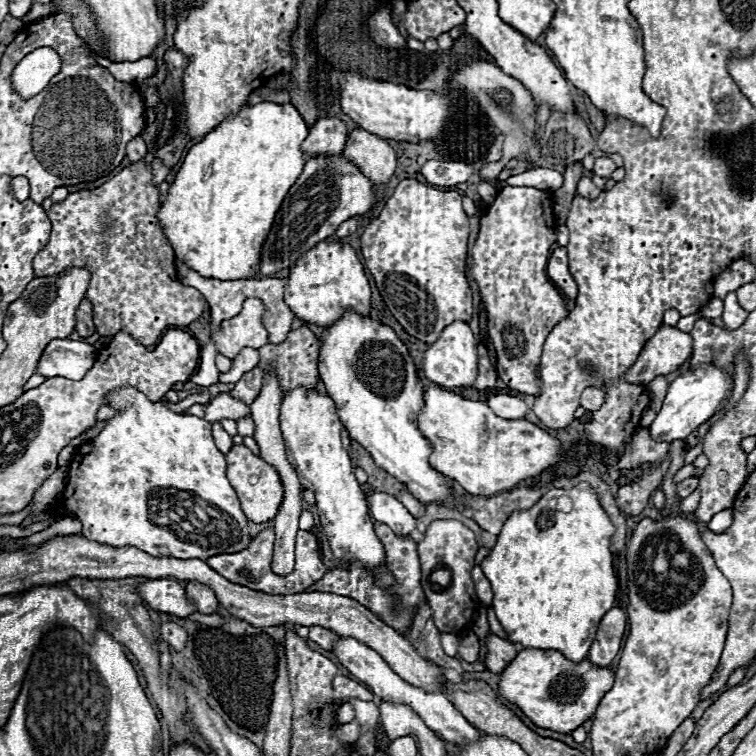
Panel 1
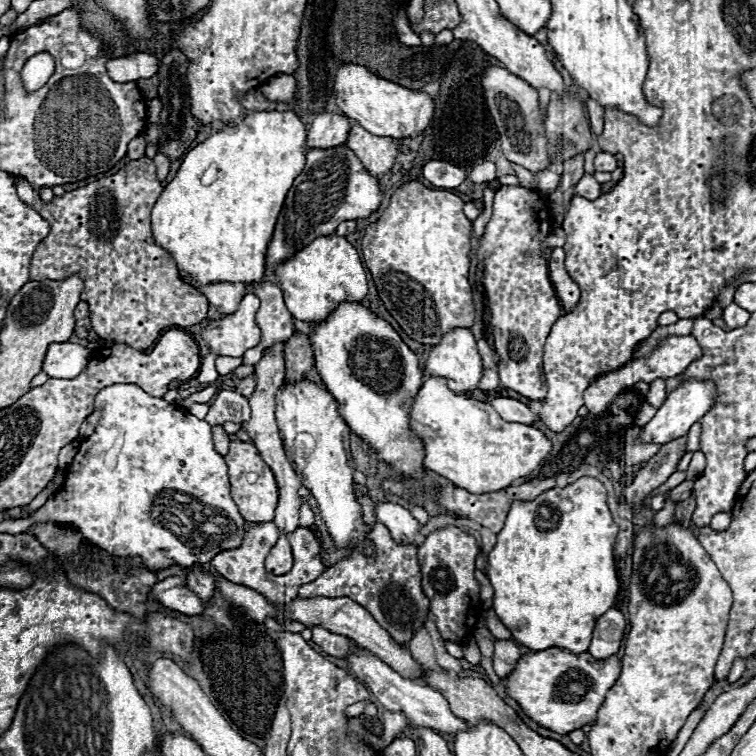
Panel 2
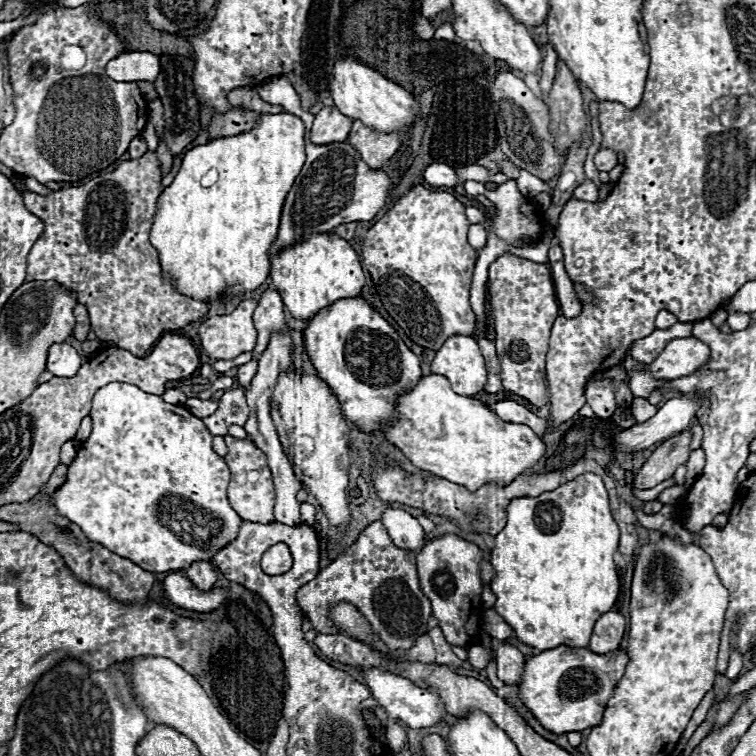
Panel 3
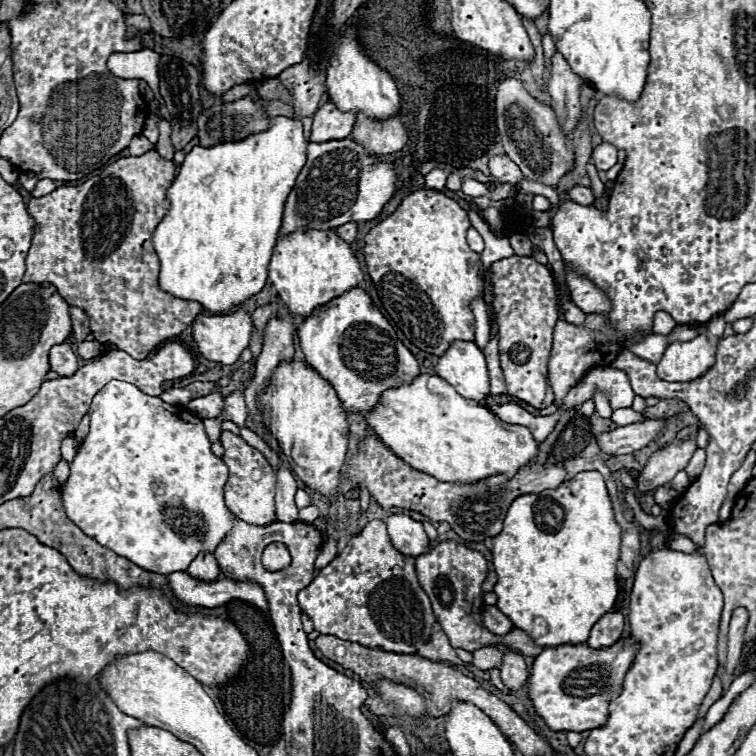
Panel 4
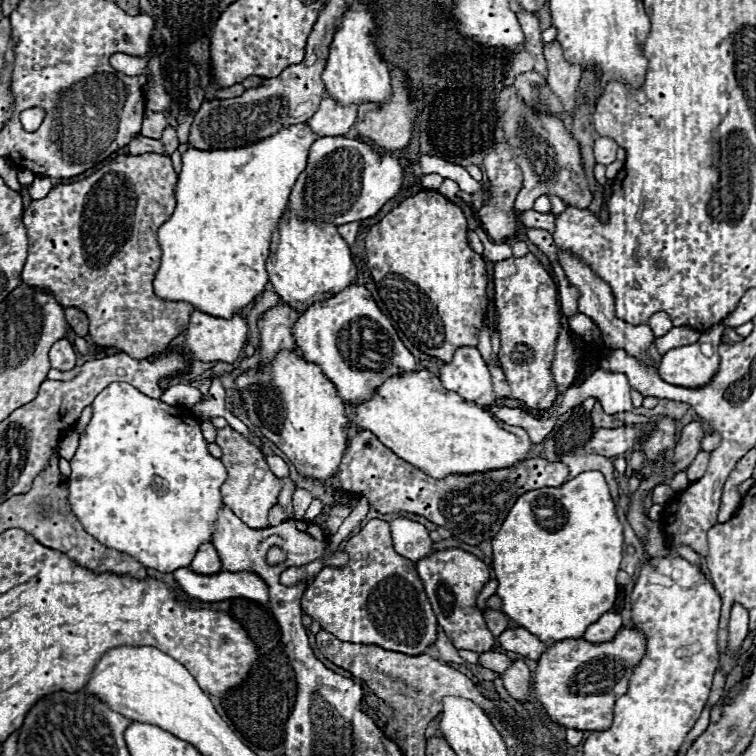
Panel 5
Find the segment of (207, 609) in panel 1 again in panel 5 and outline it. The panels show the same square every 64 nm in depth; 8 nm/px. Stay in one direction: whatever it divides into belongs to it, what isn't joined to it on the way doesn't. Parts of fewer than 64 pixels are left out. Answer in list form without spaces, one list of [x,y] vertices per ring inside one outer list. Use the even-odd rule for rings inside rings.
[[[206,542],[206,544],[202,544],[198,548],[198,552],[196,552],[190,568],[194,572],[200,572],[200,574],[216,574],[222,568],[222,560],[220,560],[216,548],[210,542]]]

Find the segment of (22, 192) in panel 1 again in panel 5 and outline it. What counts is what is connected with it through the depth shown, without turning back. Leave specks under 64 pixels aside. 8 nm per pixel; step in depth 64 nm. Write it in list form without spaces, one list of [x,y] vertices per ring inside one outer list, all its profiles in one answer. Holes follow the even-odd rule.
[[[120,154],[92,176],[80,182],[58,184],[46,198],[32,200],[22,218],[28,232],[28,258],[22,270],[22,282],[50,290],[62,306],[82,310],[90,320],[88,334],[98,346],[118,348],[132,358],[148,358],[164,352],[168,344],[184,332],[190,314],[196,310],[186,302],[158,300],[152,288],[152,276],[162,256],[156,232],[174,212],[176,182],[178,176],[170,158],[160,154]]]

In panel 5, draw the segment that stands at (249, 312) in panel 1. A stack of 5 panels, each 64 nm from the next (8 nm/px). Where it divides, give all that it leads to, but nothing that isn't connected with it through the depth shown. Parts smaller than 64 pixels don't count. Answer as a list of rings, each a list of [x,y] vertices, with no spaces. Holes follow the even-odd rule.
[[[194,310],[186,326],[184,348],[192,360],[232,364],[246,344],[246,334],[242,316],[216,318]]]

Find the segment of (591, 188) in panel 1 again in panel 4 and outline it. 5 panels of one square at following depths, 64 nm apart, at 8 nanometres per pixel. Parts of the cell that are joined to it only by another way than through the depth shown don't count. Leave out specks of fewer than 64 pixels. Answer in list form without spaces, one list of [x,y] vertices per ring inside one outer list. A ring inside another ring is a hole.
[[[580,184],[568,190],[568,198],[574,200],[574,202],[578,202],[578,204],[584,204],[584,206],[590,206],[594,202],[592,190],[588,186],[580,186]]]

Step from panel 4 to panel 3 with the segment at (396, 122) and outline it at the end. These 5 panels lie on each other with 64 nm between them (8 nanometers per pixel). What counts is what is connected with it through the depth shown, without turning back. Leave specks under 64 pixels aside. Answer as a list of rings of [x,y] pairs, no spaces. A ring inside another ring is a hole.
[[[358,120],[352,126],[348,142],[362,154],[370,168],[382,168],[384,162],[388,162],[402,144],[400,132],[374,132]]]

